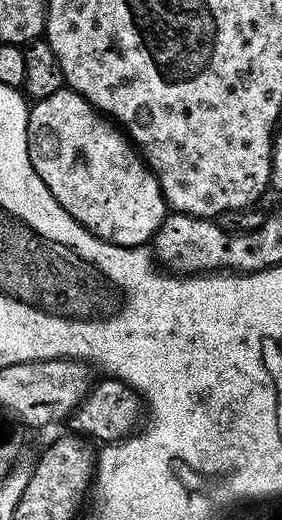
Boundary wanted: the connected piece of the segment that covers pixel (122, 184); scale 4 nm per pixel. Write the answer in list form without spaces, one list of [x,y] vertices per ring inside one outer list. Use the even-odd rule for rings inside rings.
[[[56,90],[39,101],[28,114],[28,149],[34,162],[34,170],[38,170],[50,194],[54,194],[60,205],[83,228],[90,230],[90,234],[123,248],[143,248],[153,243],[154,236],[151,231],[140,232],[137,236],[124,236],[124,228],[148,228],[153,224],[153,229],[158,230],[164,225],[166,212],[163,207],[148,212],[155,206],[156,196],[158,200],[158,178],[131,139],[86,97],[71,90]]]

